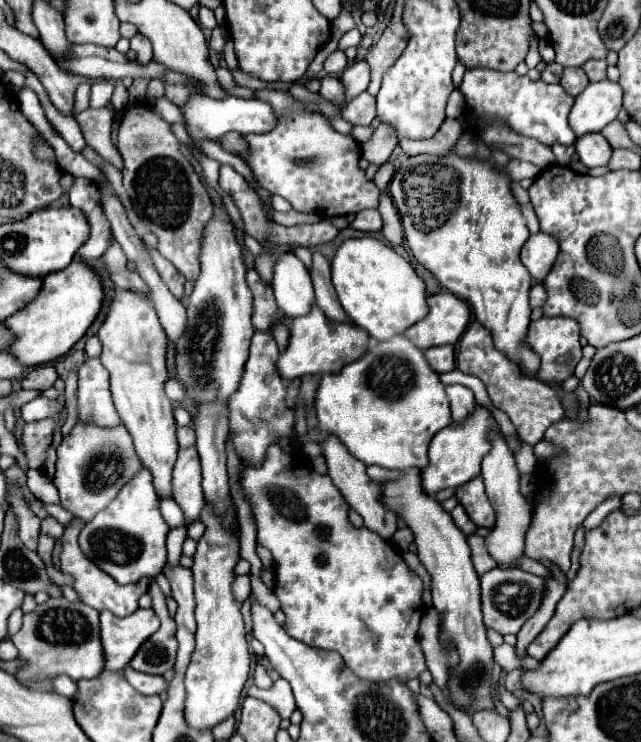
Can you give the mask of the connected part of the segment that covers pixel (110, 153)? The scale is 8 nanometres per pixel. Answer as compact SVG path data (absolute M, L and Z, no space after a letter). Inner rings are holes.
M89 107L87 111L83 111L77 117L77 121L79 121L79 127L81 127L89 147L95 149L117 171L123 171L123 157L117 151L117 147L113 147L113 141L111 141L113 117L111 117L109 109L91 109Z

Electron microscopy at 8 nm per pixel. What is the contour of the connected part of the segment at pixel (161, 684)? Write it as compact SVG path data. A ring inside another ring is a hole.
M125 667L127 681L143 695L163 695L169 689L169 683L161 675L149 675L149 673L137 673L135 669Z

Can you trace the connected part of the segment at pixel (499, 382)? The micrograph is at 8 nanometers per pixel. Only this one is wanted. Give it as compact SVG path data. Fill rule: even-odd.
M471 321L465 335L461 337L457 367L463 373L471 373L483 381L493 405L509 415L511 423L517 429L519 439L531 447L543 439L549 425L563 419L563 407L555 395L555 389L531 377L525 377L513 361L509 361L501 351L493 347L489 331L477 321Z

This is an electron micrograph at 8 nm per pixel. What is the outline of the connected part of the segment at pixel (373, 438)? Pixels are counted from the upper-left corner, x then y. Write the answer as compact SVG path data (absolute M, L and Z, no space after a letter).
M403 333L387 341L377 341L361 359L345 365L339 375L323 375L315 397L315 411L319 425L317 429L309 429L307 437L299 439L301 443L319 443L323 435L337 435L341 443L351 451L351 455L365 465L379 465L397 471L409 467L423 469L425 465L429 465L427 449L433 435L443 427L451 425L451 409L445 395L445 385L425 361L423 351L417 349Z

